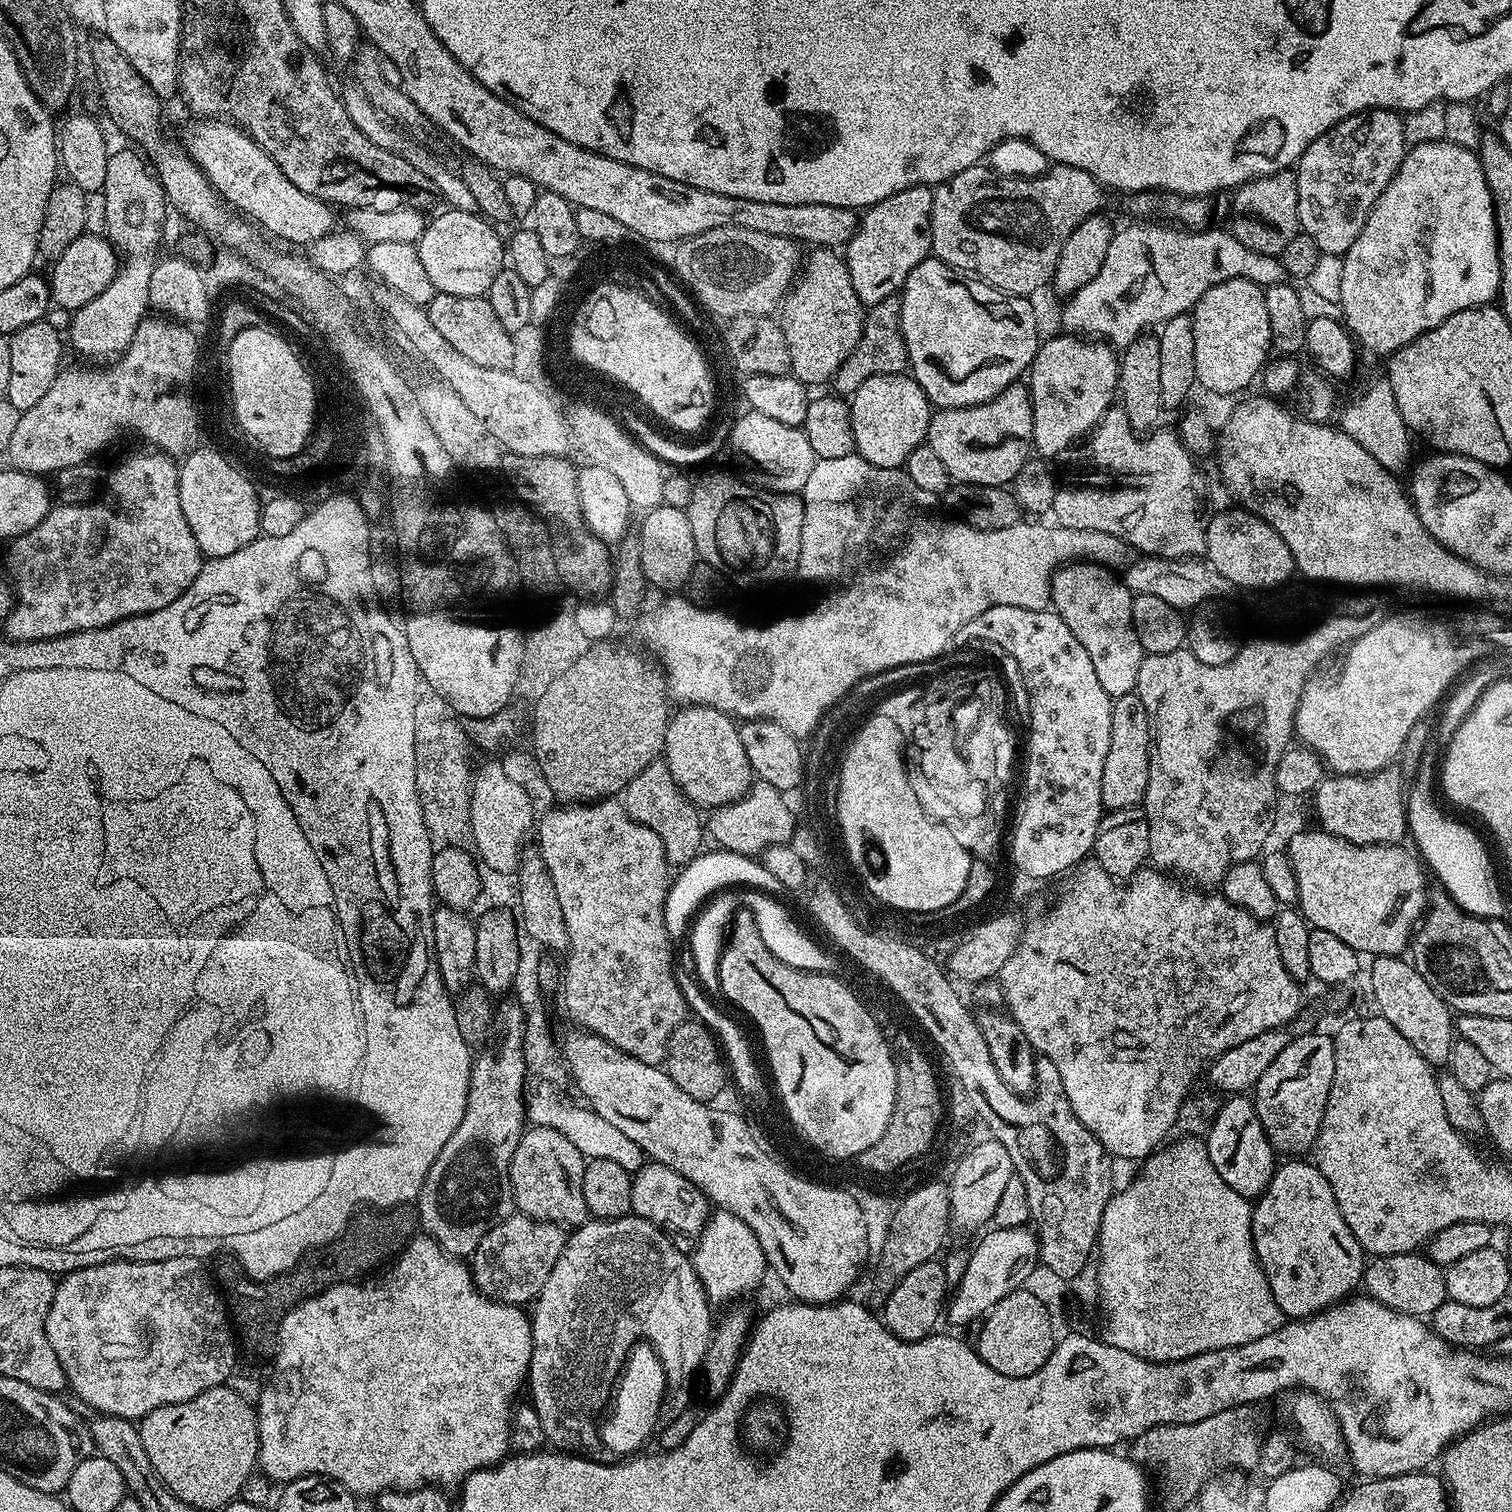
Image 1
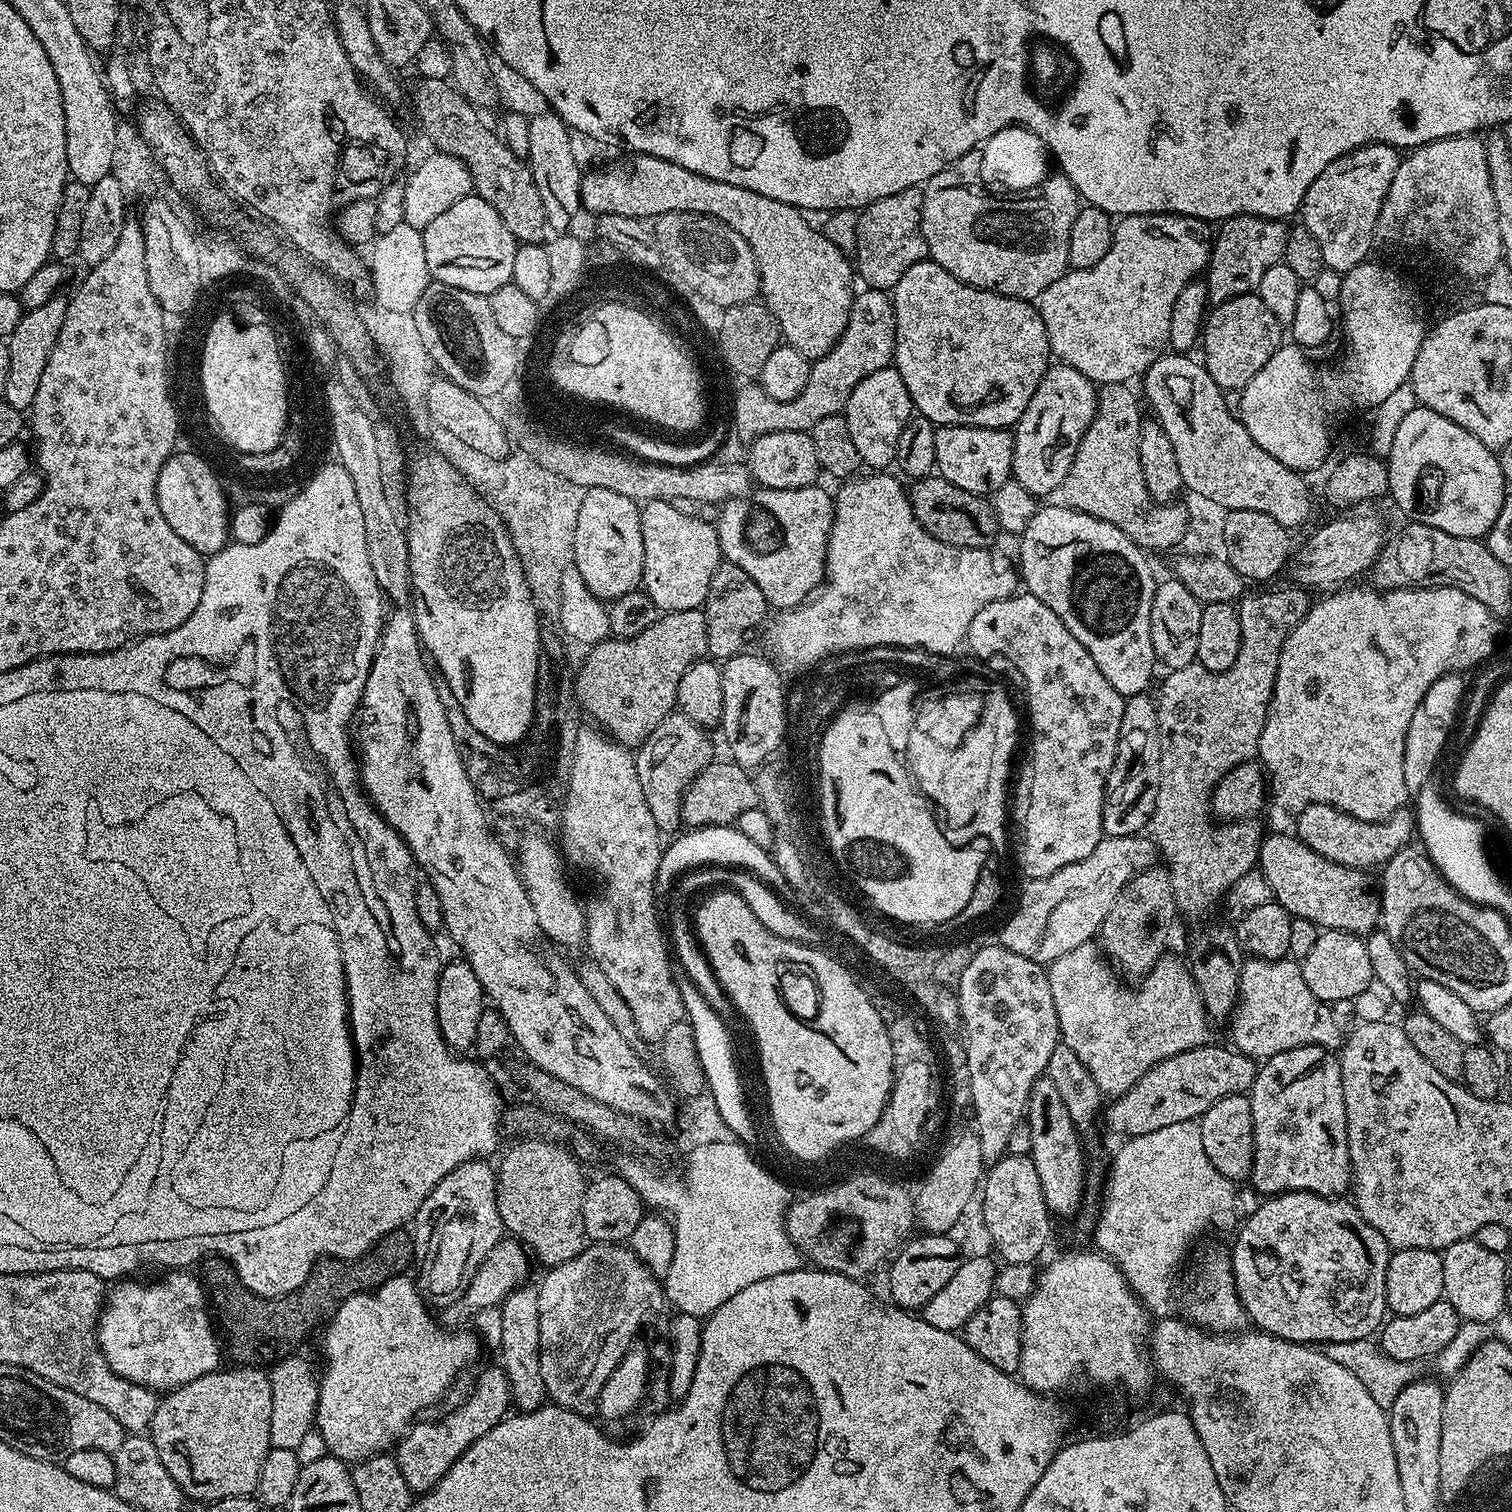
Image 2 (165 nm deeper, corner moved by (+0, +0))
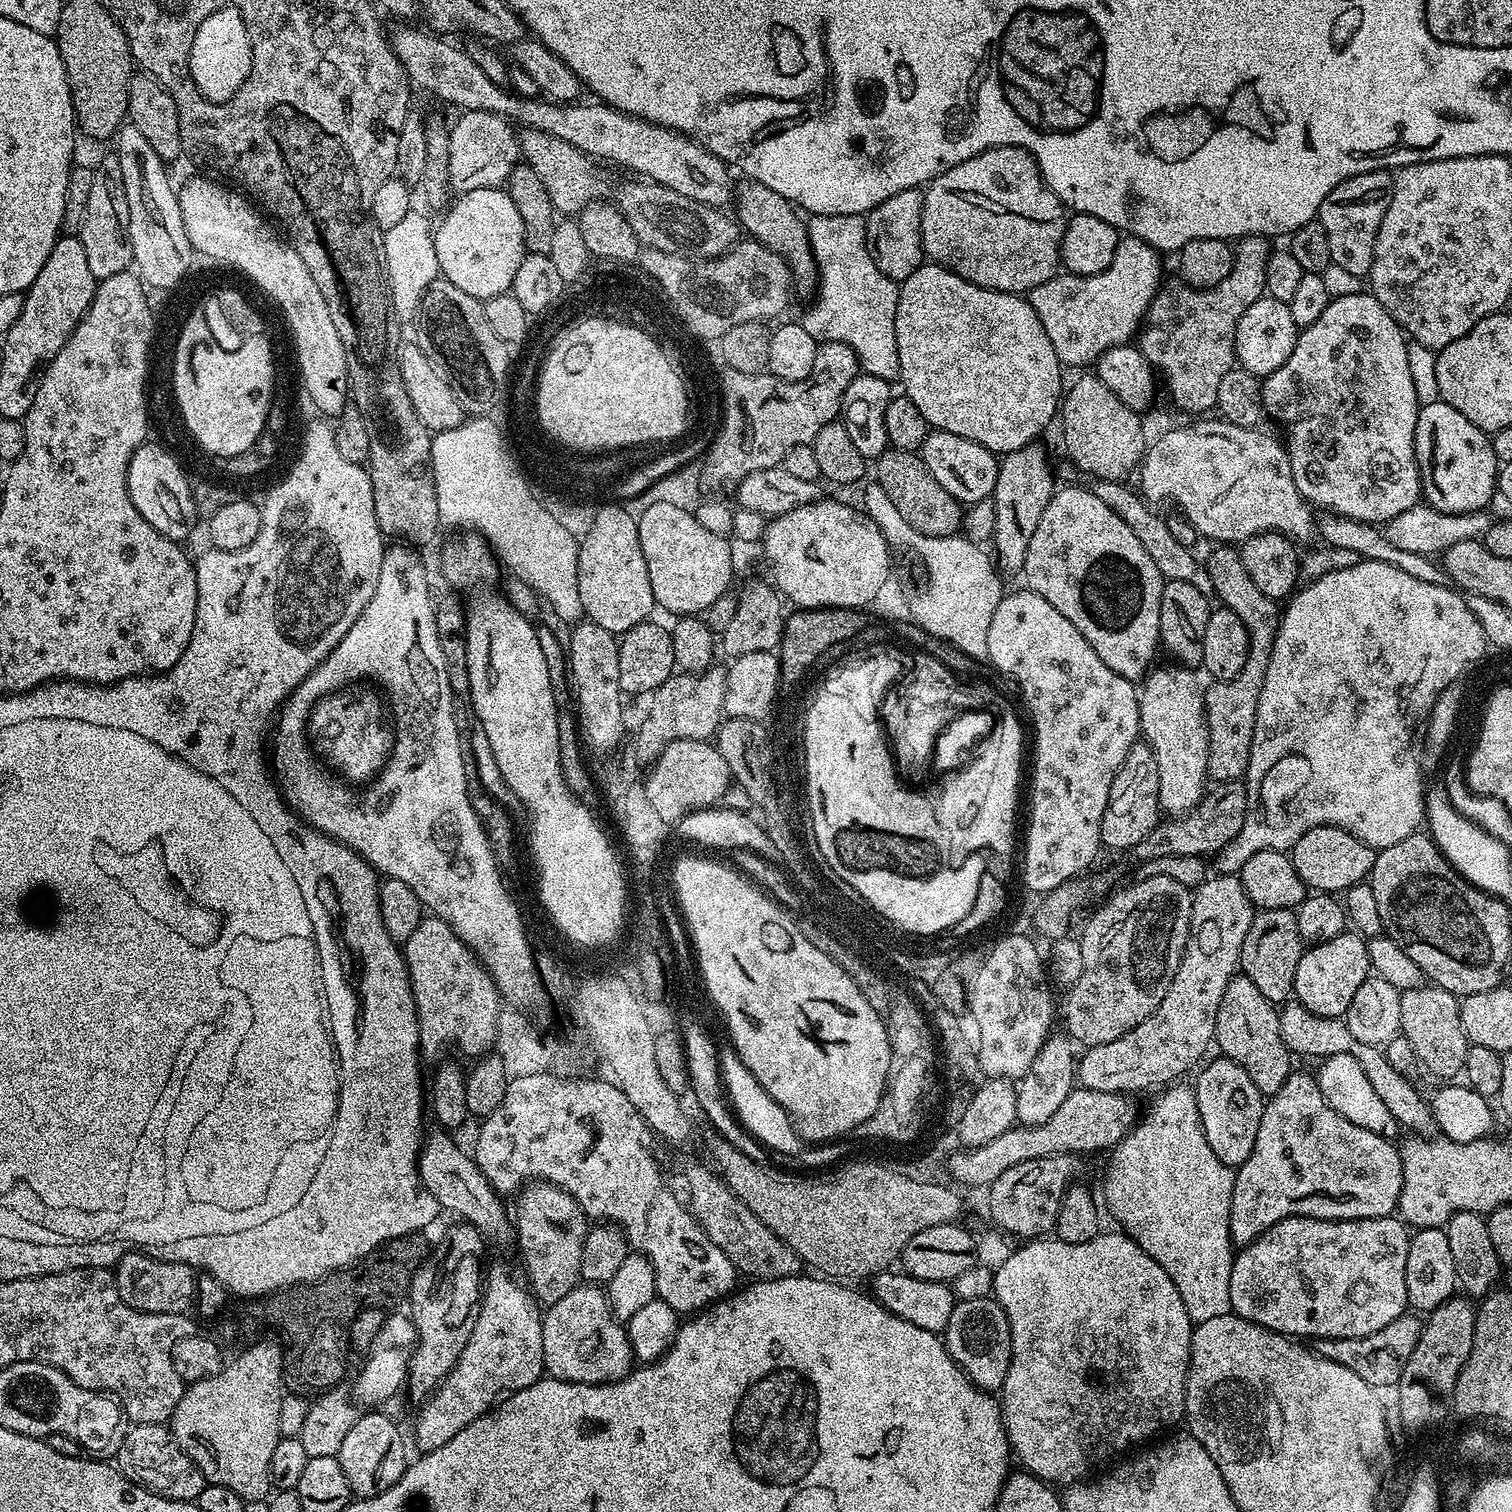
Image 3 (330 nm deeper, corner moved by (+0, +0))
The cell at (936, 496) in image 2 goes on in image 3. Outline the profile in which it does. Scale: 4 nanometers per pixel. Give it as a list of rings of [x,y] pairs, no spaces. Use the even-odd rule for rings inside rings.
[[[890,446],[881,456],[876,457],[874,467],[876,480],[880,483],[879,491],[888,496],[894,510],[914,530],[934,536],[955,536],[961,531],[964,508],[959,500],[953,498],[950,490],[942,490],[942,486],[938,486],[919,454]]]

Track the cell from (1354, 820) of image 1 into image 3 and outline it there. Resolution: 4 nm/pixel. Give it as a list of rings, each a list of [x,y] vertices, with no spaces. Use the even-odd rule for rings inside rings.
[[[1318,826],[1314,830],[1306,830],[1302,838],[1293,846],[1290,853],[1294,870],[1298,870],[1298,878],[1304,884],[1305,889],[1313,893],[1343,894],[1350,886],[1361,883],[1371,873],[1374,859],[1373,849],[1366,847],[1354,834],[1342,830],[1338,826]]]

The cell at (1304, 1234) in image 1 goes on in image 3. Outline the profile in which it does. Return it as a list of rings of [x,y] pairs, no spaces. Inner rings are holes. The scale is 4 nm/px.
[[[1395,1215],[1379,1216],[1369,1220],[1319,1220],[1305,1216],[1291,1216],[1282,1222],[1266,1229],[1254,1242],[1243,1245],[1232,1257],[1230,1270],[1230,1302],[1232,1312],[1255,1324],[1262,1325],[1275,1332],[1293,1338],[1312,1336],[1316,1340],[1337,1340],[1338,1338],[1362,1338],[1374,1334],[1374,1330],[1382,1330],[1382,1326],[1390,1326],[1394,1318],[1405,1315],[1408,1308],[1406,1298],[1406,1250],[1410,1239],[1410,1229],[1403,1220]]]

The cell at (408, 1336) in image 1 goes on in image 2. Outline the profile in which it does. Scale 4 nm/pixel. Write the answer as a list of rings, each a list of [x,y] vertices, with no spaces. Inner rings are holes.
[[[395,1280],[387,1286],[374,1288],[373,1294],[371,1295],[364,1295],[364,1297],[352,1300],[352,1304],[354,1304],[352,1308],[356,1308],[356,1304],[358,1304],[360,1310],[348,1310],[348,1336],[342,1338],[342,1344],[332,1344],[332,1346],[336,1346],[336,1348],[334,1348],[332,1356],[325,1360],[325,1367],[318,1381],[319,1400],[317,1402],[314,1425],[315,1431],[324,1439],[327,1451],[345,1462],[369,1460],[372,1456],[387,1453],[393,1445],[404,1437],[405,1432],[412,1427],[417,1417],[424,1414],[419,1414],[419,1412],[424,1412],[427,1408],[434,1407],[435,1404],[451,1390],[452,1383],[456,1380],[456,1375],[458,1375],[463,1368],[470,1367],[480,1356],[480,1340],[474,1333],[447,1332],[446,1329],[439,1328],[439,1326],[432,1321],[432,1316],[428,1313],[429,1305],[426,1303],[425,1297],[418,1291],[418,1284],[408,1284],[404,1283],[404,1280]]]

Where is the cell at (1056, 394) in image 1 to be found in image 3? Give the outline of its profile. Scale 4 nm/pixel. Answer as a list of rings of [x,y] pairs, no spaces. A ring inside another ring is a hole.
[[[1040,442],[1027,444],[1017,452],[1003,453],[1000,460],[998,482],[990,497],[994,502],[994,534],[990,544],[992,548],[996,547],[994,556],[1004,572],[1019,573],[1023,569],[1030,538],[1034,538],[1038,518],[1042,518],[1042,510],[1046,510],[1054,491],[1054,464],[1052,468],[1048,461],[1048,452],[1042,445]]]

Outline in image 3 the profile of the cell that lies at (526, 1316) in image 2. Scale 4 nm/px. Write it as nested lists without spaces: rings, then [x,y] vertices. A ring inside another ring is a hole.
[[[436,1126],[433,1132],[423,1137],[422,1151],[418,1161],[420,1181],[426,1184],[426,1190],[434,1194],[441,1209],[456,1208],[461,1221],[473,1224],[489,1241],[496,1244],[512,1244],[514,1240],[514,1224],[510,1212],[504,1209],[501,1193],[492,1188],[492,1184],[482,1174],[475,1159],[468,1156],[451,1140],[445,1129]]]

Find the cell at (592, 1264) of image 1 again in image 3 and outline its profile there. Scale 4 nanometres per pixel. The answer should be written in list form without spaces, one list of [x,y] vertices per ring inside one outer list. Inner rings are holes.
[[[581,1282],[566,1298],[547,1305],[543,1313],[542,1354],[545,1373],[551,1379],[575,1384],[606,1384],[609,1380],[618,1380],[629,1367],[627,1348],[627,1331],[612,1315],[603,1287]]]

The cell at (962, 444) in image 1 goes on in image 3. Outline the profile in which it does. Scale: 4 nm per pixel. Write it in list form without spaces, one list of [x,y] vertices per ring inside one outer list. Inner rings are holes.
[[[932,430],[918,454],[938,482],[938,486],[942,486],[942,490],[950,490],[950,494],[959,500],[961,505],[967,506],[989,499],[998,482],[1000,460],[997,453],[986,450],[986,446],[978,442],[970,442],[970,438],[958,438],[958,434]]]

